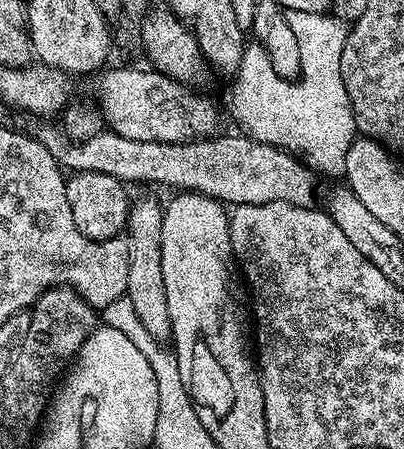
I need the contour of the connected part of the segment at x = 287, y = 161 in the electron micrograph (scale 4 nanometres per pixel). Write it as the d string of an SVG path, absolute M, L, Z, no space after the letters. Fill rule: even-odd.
M57 123L39 124L42 125L38 129L33 129L34 139L44 146L44 150L48 150L48 154L52 154L52 158L56 158L59 168L71 173L95 172L108 174L123 182L147 180L150 184L167 184L170 188L176 187L176 190L199 192L230 206L263 205L264 202L274 201L288 201L289 204L300 206L309 203L308 176L311 169L293 153L245 134L235 132L211 140L161 144L136 142L104 130L96 134L96 138L76 142L69 140Z

